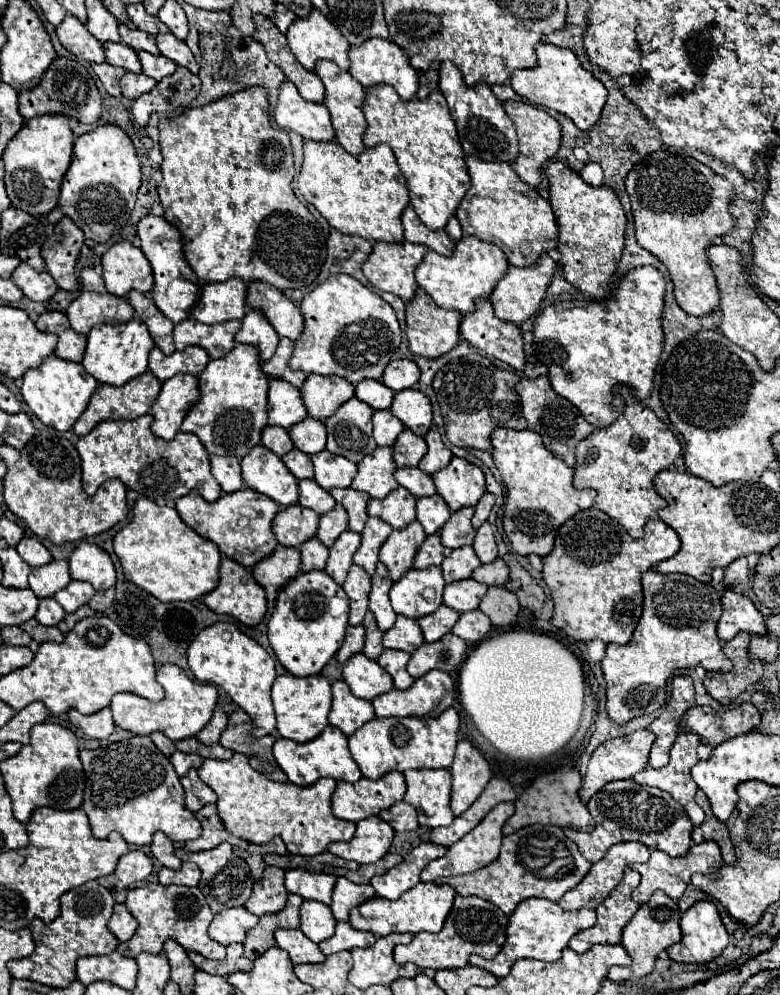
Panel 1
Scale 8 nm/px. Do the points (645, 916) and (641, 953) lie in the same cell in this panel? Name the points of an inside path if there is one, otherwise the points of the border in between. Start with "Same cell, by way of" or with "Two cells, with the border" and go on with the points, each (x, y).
Same cell, by way of (639, 932)

